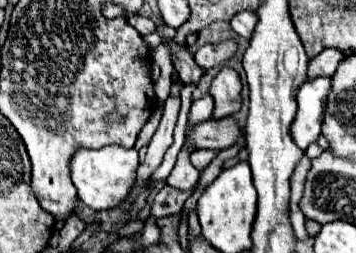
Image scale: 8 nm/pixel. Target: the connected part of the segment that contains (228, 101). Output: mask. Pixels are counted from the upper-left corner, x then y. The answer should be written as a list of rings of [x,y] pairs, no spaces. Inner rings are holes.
[[[224,66],[218,76],[212,80],[210,86],[210,96],[214,98],[214,120],[222,120],[234,112],[240,110],[242,106],[242,82],[236,70]]]

